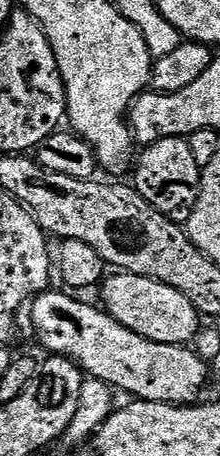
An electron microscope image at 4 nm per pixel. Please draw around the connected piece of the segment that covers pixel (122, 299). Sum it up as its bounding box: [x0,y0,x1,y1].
[99,272,203,346]

